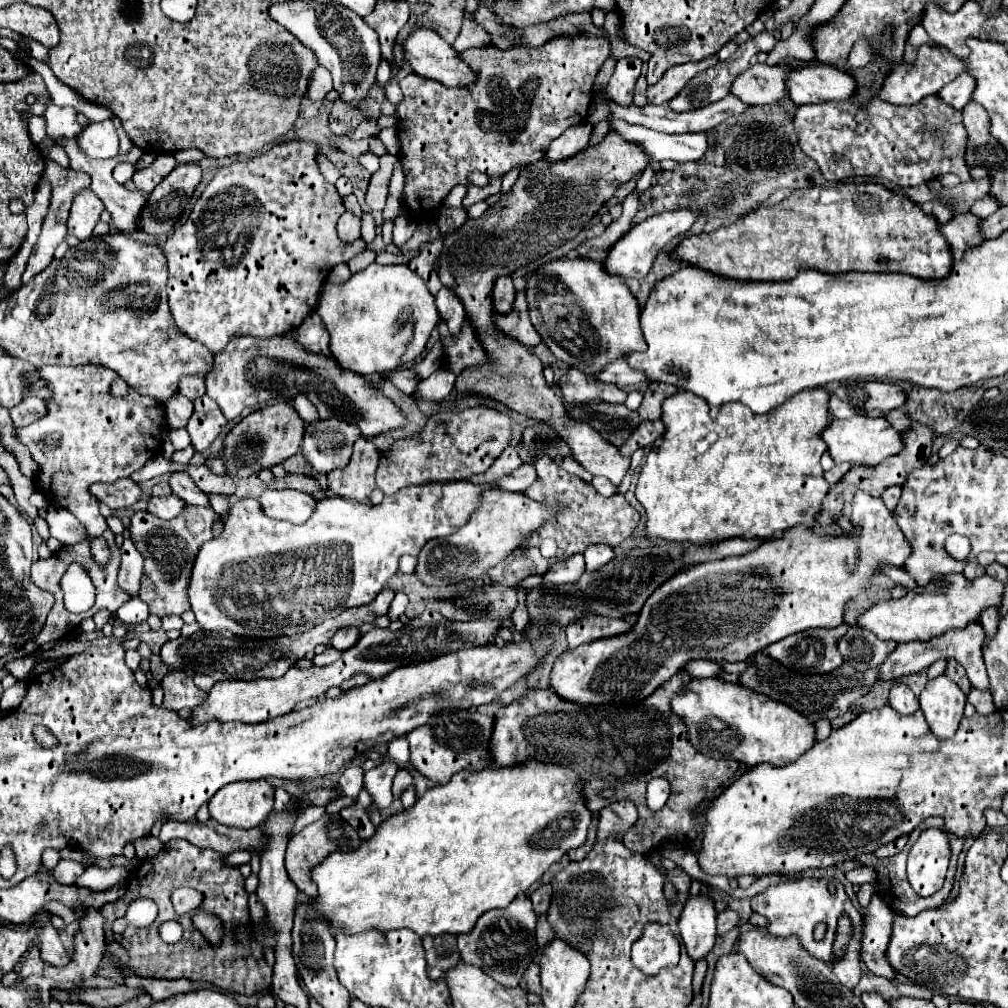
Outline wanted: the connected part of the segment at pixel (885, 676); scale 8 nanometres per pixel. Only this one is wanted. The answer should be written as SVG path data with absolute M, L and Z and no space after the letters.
M970 623L968 627L964 627L964 631L948 631L948 635L940 635L940 637L924 641L924 643L920 643L920 641L900 643L888 655L888 659L880 665L880 669L878 669L880 679L876 683L894 681L898 677L906 677L906 675L918 673L922 669L928 669L938 659L954 657L966 669L972 687L976 687L980 691L990 691L990 683L988 683L988 675L986 675L986 667L984 667L984 659L982 659L982 643L984 643L984 629L982 629L980 623Z

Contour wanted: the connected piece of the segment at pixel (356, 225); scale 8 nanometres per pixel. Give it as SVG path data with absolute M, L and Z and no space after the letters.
M346 211L340 219L338 219L338 237L344 241L344 243L352 243L356 239L360 239L360 219Z

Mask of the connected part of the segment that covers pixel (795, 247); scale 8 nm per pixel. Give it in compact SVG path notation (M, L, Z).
M840 183L836 187L796 189L784 201L758 207L726 227L682 239L670 251L670 259L678 263L686 261L692 267L734 281L788 281L800 269L816 269L822 273L908 273L920 279L940 279L952 267L950 247L940 233L938 221L910 199L892 193L880 183Z

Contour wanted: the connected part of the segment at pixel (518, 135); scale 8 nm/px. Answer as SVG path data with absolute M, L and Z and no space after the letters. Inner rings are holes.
M558 35L540 47L514 47L514 49L496 49L496 47L474 47L460 53L460 59L476 73L476 83L468 87L444 87L432 79L424 79L416 73L406 75L400 81L404 99L396 107L398 115L398 139L400 139L400 159L404 163L404 191L402 203L408 214L417 222L434 220L434 209L443 206L446 195L456 185L466 185L468 193L464 197L464 209L472 203L484 201L490 195L500 193L502 177L514 165L530 165L542 159L546 147L562 135L570 125L586 121L590 101L592 101L592 83L598 75L602 63L610 55L610 43L606 37L590 35ZM480 171L490 177L486 187L476 187L470 183L468 173Z

